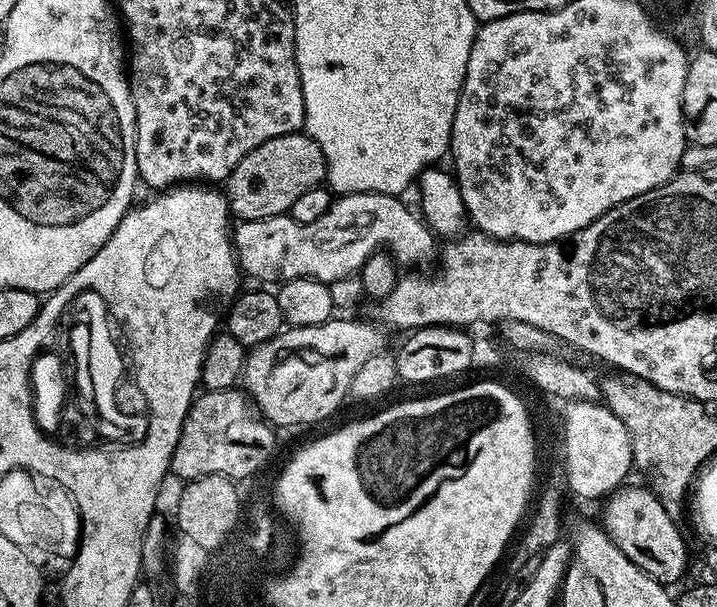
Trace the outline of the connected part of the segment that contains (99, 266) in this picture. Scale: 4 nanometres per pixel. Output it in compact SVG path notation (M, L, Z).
M196 182L181 184L153 195L156 197L146 201L141 208L129 208L98 254L94 254L90 262L76 271L78 278L71 276L68 279L76 290L82 292L88 288L88 284L92 284L92 288L100 288L100 292L108 296L112 312L116 312L116 316L128 324L128 336L132 336L132 344L134 338L140 338L140 356L136 368L140 368L140 380L144 386L160 382L158 402L172 424L174 446L178 446L186 414L198 395L208 343L218 331L216 316L223 317L227 313L242 288L242 273L230 235L230 224L228 228L228 197L216 188L219 187L201 186Z

